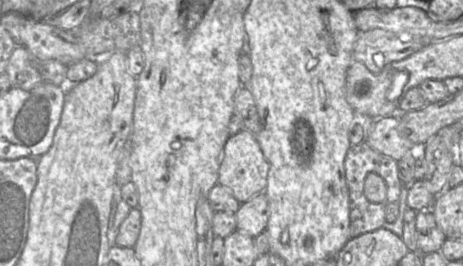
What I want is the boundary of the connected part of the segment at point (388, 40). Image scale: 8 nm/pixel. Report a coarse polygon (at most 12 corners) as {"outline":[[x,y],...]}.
{"outline":[[390,31],[359,33],[353,61],[373,74],[431,44]]}

